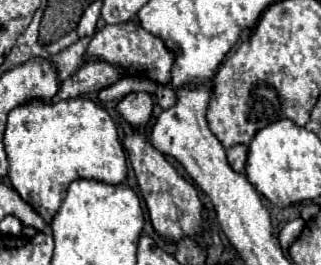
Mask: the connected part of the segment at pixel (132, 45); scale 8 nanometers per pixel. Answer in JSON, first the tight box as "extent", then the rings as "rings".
{"extent":[87,21,179,85],"rings":[[[125,21],[119,25],[105,25],[103,29],[99,29],[87,47],[87,57],[91,57],[91,55],[103,57],[105,61],[111,61],[111,63],[121,63],[123,67],[127,67],[131,71],[131,75],[135,69],[137,75],[143,75],[159,85],[169,85],[171,69],[173,69],[175,57],[179,55],[179,49],[171,51],[163,39],[151,35],[149,31],[145,31],[141,25],[137,25],[133,21]]]}

